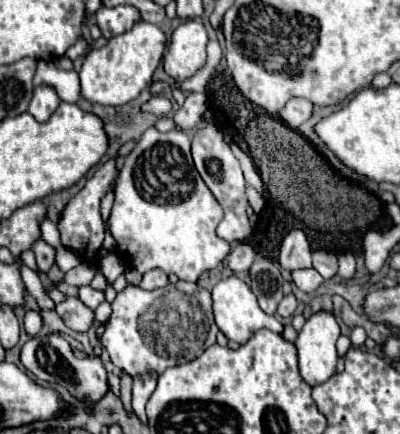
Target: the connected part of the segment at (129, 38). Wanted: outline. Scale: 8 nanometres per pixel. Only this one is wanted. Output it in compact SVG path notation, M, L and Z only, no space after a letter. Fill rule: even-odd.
M139 21L127 33L109 39L105 47L93 49L79 71L81 97L101 105L125 105L133 101L143 89L149 87L149 81L153 79L153 73L161 63L165 43L167 39L157 25Z

